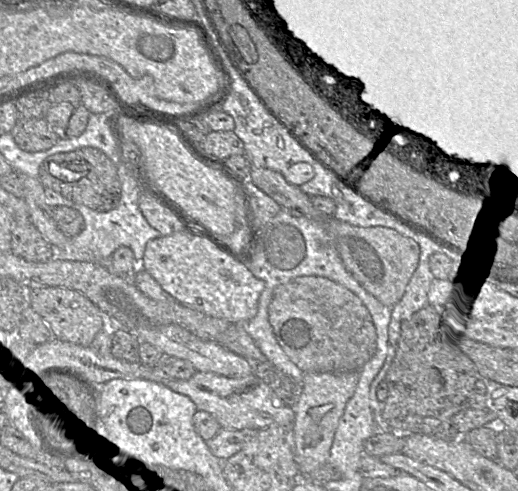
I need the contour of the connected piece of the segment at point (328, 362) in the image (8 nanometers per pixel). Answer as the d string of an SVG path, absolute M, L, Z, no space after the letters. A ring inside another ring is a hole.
M300 276L279 285L268 307L274 335L304 373L360 371L377 350L377 332L364 303L346 287L320 276Z

